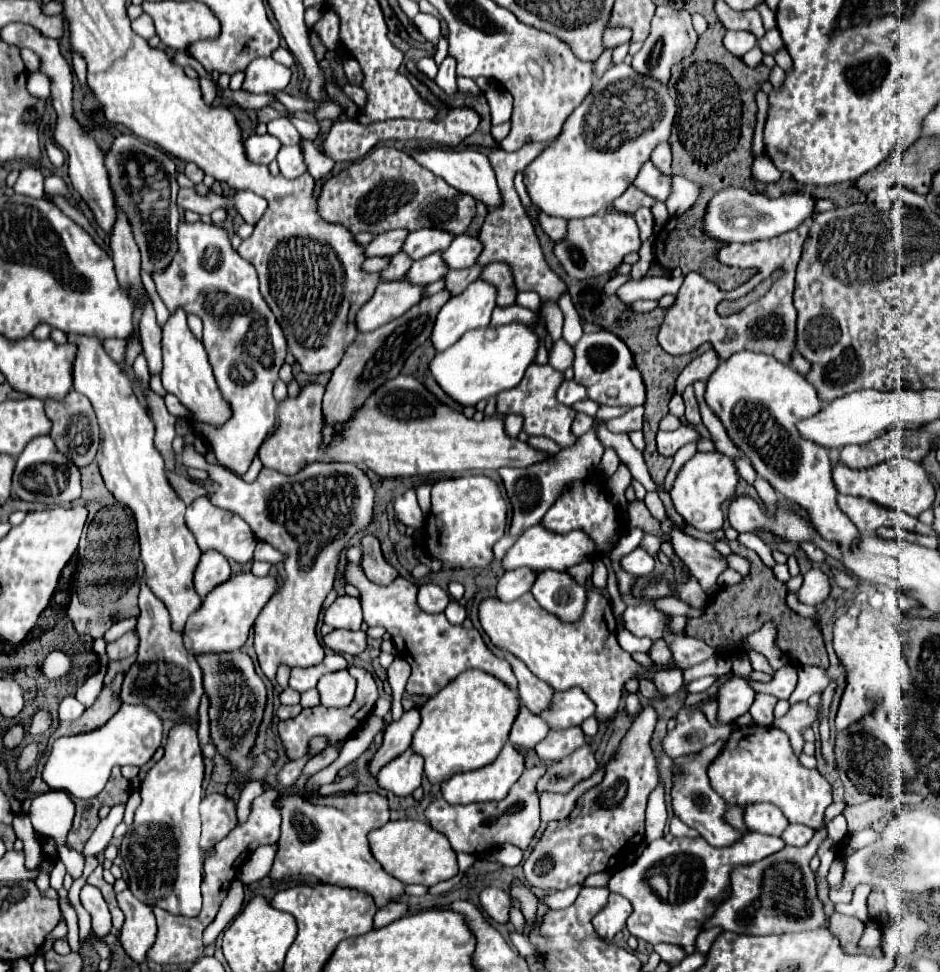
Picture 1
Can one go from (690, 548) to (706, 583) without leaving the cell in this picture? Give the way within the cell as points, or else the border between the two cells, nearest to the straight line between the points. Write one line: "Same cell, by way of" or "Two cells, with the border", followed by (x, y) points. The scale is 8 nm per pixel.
Same cell, by way of (697, 568), (706, 582)

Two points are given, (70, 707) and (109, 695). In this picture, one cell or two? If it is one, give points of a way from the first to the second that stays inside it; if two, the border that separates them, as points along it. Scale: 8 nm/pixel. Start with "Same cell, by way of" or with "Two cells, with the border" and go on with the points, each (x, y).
Two cells, with the border (58, 722), (63, 723), (79, 719), (80, 715), (82, 715), (82, 713), (84, 713), (84, 711), (87, 708)

